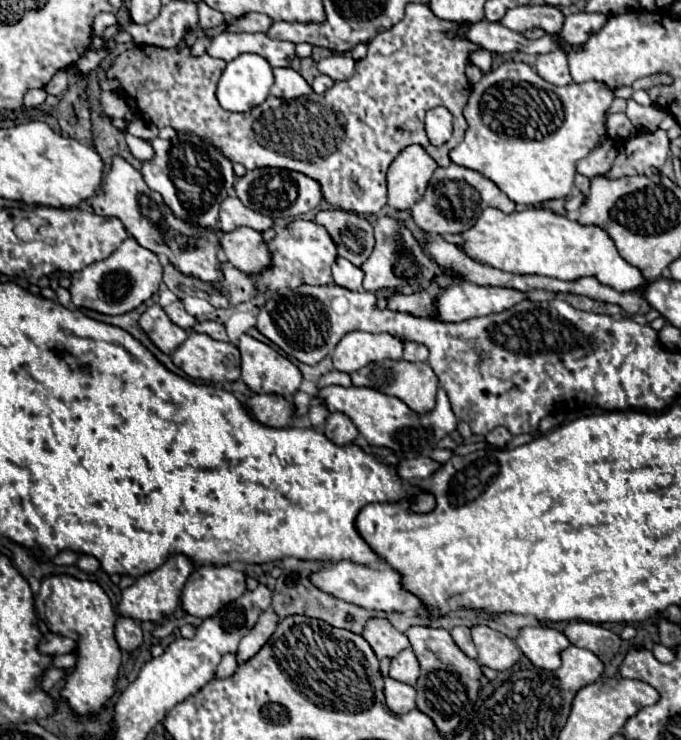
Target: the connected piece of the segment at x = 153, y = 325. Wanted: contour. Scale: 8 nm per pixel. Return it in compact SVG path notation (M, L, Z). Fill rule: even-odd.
M151 304L141 314L139 326L153 340L153 344L165 354L175 352L181 346L181 342L187 338L187 332L177 324L173 324L159 304Z

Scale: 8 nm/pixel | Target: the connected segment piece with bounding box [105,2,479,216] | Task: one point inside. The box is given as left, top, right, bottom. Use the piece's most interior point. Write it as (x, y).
(345, 138)

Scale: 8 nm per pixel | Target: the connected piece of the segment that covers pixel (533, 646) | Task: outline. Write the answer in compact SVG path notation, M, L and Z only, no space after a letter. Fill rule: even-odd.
M525 626L515 642L535 666L545 670L557 670L561 666L561 652L571 644L563 632L551 626Z

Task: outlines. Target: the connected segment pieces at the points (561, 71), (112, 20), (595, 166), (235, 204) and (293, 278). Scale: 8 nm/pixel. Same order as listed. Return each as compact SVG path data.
M555 50L551 54L539 54L537 74L555 86L565 86L573 82L569 74L569 66L567 66L567 54L561 50Z
M99 14L93 22L92 32L93 35L101 37L107 26L113 26L117 23L116 16L114 14Z
M611 142L603 144L601 148L593 150L585 160L581 160L577 164L577 172L585 174L585 176L597 176L597 174L605 174L611 168L611 162L615 158L615 148Z
M229 196L225 198L225 202L221 202L219 228L223 232L231 232L239 226L249 226L257 232L263 232L267 228L273 228L273 220L255 210L249 210L237 196Z
M293 220L289 222L273 240L267 242L271 262L263 272L257 272L253 278L257 282L259 292L277 292L281 286L299 288L303 284L311 286L325 286L331 284L331 266L337 258L337 248L327 230L309 220Z

